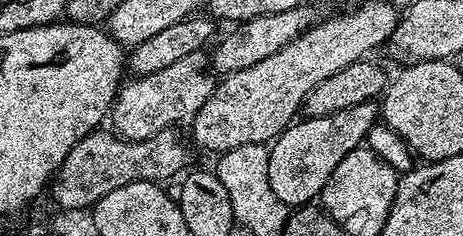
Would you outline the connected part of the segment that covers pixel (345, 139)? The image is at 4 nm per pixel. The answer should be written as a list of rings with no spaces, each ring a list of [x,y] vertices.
[[[375,101],[357,103],[357,107],[345,107],[345,111],[337,111],[333,115],[324,117],[307,117],[296,120],[287,126],[270,146],[269,161],[269,187],[279,201],[290,207],[302,207],[314,202],[320,196],[333,171],[337,171],[337,163],[349,155],[349,151],[360,148],[367,140],[367,132],[377,121],[377,105]]]

